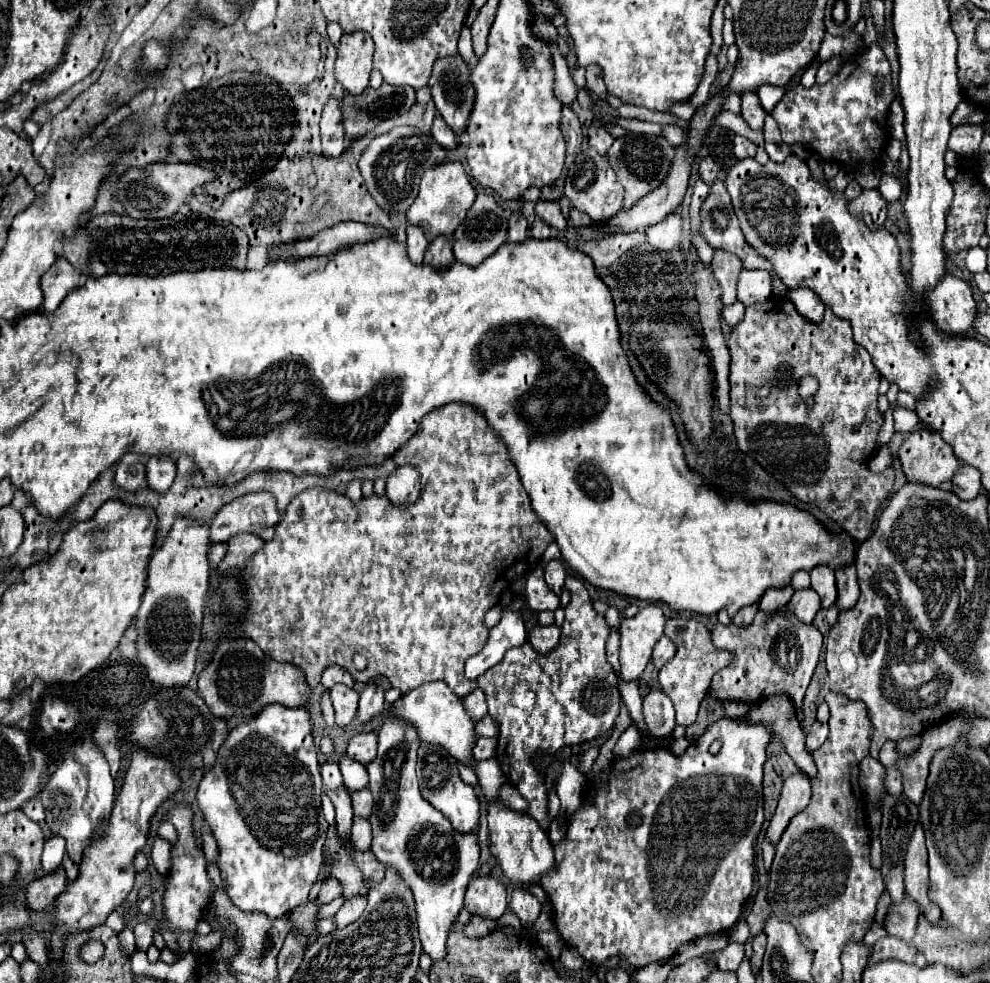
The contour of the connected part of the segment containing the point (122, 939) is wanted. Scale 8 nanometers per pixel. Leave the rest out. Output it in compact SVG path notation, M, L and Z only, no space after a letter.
M123 928L123 930L119 932L119 946L121 946L121 950L123 950L123 954L125 954L125 956L131 956L131 954L135 952L133 930L129 930L129 928Z

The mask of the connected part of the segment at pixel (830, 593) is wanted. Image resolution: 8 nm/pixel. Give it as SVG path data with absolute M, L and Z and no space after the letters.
M815 566L811 570L811 588L821 598L821 608L829 608L837 600L835 588L835 574L827 566Z

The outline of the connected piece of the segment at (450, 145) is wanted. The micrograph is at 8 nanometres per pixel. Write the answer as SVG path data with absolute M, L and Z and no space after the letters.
M437 118L437 120L433 122L431 134L433 134L433 138L435 138L445 150L457 150L457 146L459 146L457 140L459 140L459 138L457 138L455 132L445 124L443 118Z

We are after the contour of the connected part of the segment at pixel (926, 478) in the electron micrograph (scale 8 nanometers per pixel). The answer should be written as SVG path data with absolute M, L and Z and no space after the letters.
M929 428L911 432L899 450L899 458L907 480L925 482L929 486L949 482L959 470L953 448L943 442L939 432Z

